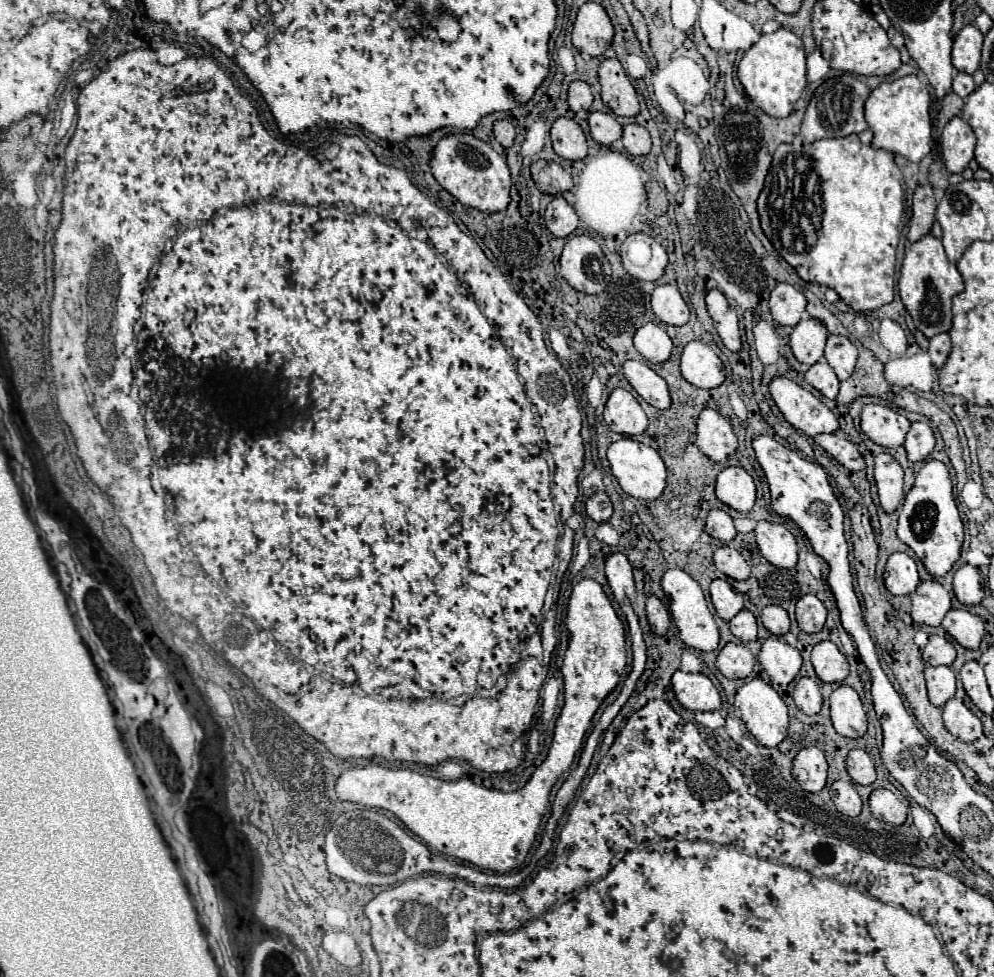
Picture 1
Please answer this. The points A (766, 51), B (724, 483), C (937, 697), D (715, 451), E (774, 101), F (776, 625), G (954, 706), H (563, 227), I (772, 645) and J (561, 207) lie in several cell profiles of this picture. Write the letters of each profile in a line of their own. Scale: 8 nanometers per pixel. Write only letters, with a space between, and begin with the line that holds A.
A E
B
C
D
F
G
H J
I

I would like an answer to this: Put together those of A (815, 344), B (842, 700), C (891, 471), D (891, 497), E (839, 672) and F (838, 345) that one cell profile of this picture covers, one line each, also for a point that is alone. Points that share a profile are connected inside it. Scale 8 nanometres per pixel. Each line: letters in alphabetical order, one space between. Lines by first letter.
A
B
C D
E
F

